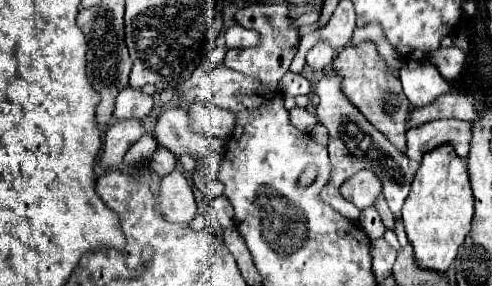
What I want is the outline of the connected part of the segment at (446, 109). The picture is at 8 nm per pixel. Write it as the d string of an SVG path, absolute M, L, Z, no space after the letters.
M448 92L422 108L414 108L408 116L408 122L410 126L420 126L438 118L474 120L474 116L476 116L476 102L472 96L462 92Z

